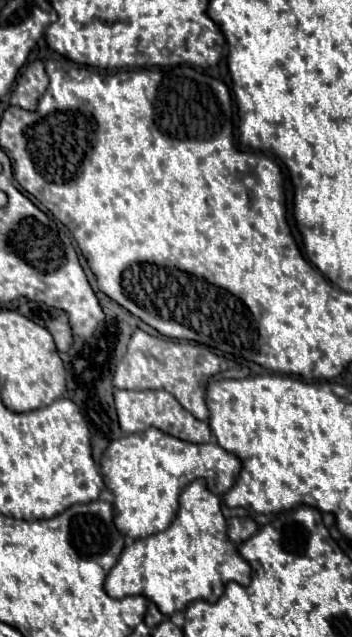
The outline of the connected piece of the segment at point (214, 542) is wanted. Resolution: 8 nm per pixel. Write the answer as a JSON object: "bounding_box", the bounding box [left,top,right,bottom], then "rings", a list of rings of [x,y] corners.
{"bounding_box":[105,479,251,615],"rings":[[[197,479],[181,493],[179,513],[167,531],[135,539],[123,549],[105,581],[105,591],[119,599],[127,595],[145,595],[163,615],[173,615],[197,599],[215,603],[229,581],[247,587],[251,581],[251,567],[227,537],[221,499],[209,491],[205,479]]]}

